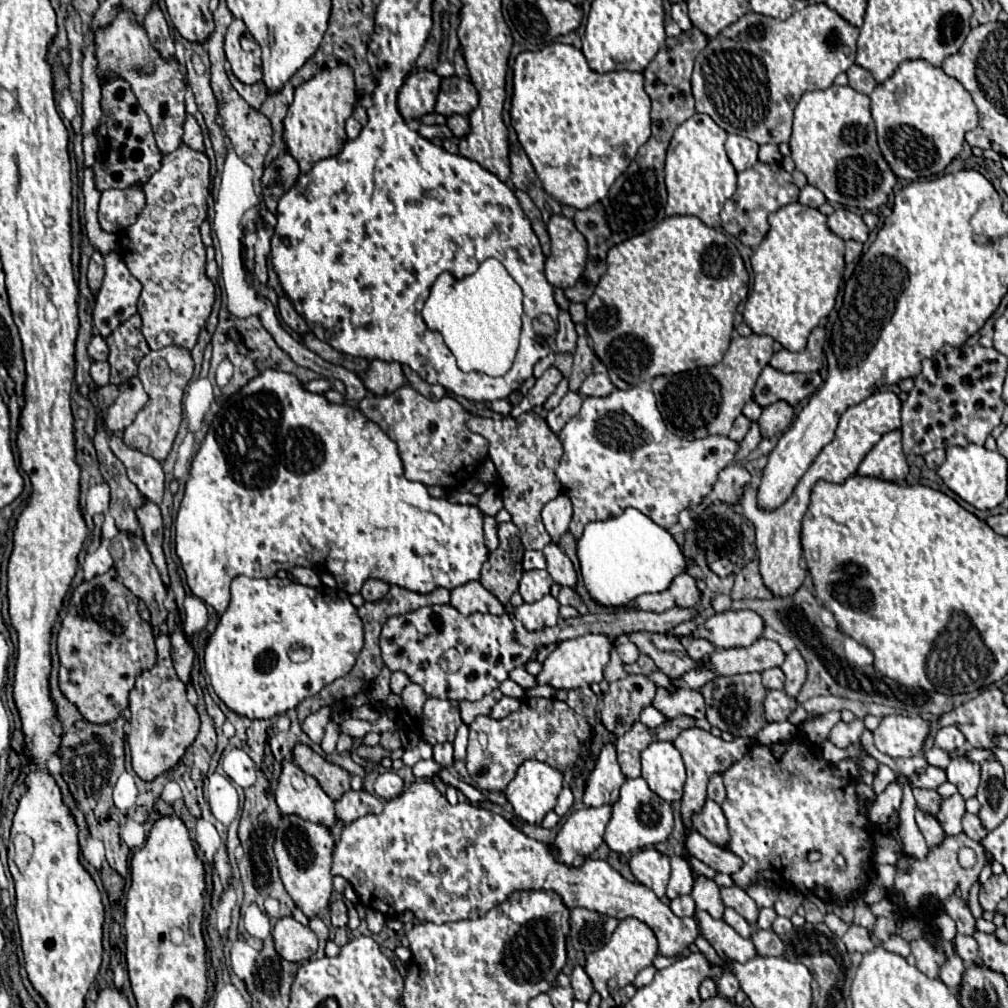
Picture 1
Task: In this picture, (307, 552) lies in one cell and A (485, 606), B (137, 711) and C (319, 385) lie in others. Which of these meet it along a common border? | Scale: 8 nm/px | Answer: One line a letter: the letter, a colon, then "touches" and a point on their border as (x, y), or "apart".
A: touches (464, 584)
B: apart
C: touches (309, 390)

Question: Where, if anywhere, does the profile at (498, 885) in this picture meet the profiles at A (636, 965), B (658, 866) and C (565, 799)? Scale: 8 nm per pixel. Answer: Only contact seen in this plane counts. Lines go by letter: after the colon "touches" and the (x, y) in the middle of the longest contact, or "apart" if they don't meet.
A: touches (648, 926)
B: touches (649, 888)
C: apart

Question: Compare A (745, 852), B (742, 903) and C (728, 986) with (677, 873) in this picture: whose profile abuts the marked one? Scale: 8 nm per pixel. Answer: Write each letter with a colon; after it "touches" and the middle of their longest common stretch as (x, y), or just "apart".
A: apart
B: apart
C: apart

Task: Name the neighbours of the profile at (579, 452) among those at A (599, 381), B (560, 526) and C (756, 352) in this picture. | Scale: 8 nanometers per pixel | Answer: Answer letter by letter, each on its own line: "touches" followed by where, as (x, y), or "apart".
A: touches (600, 396)
B: touches (571, 505)
C: touches (670, 429)

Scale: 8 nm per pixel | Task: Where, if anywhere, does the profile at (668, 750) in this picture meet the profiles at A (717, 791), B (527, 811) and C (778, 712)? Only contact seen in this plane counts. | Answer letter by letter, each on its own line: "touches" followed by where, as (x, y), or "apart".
A: apart
B: apart
C: apart

